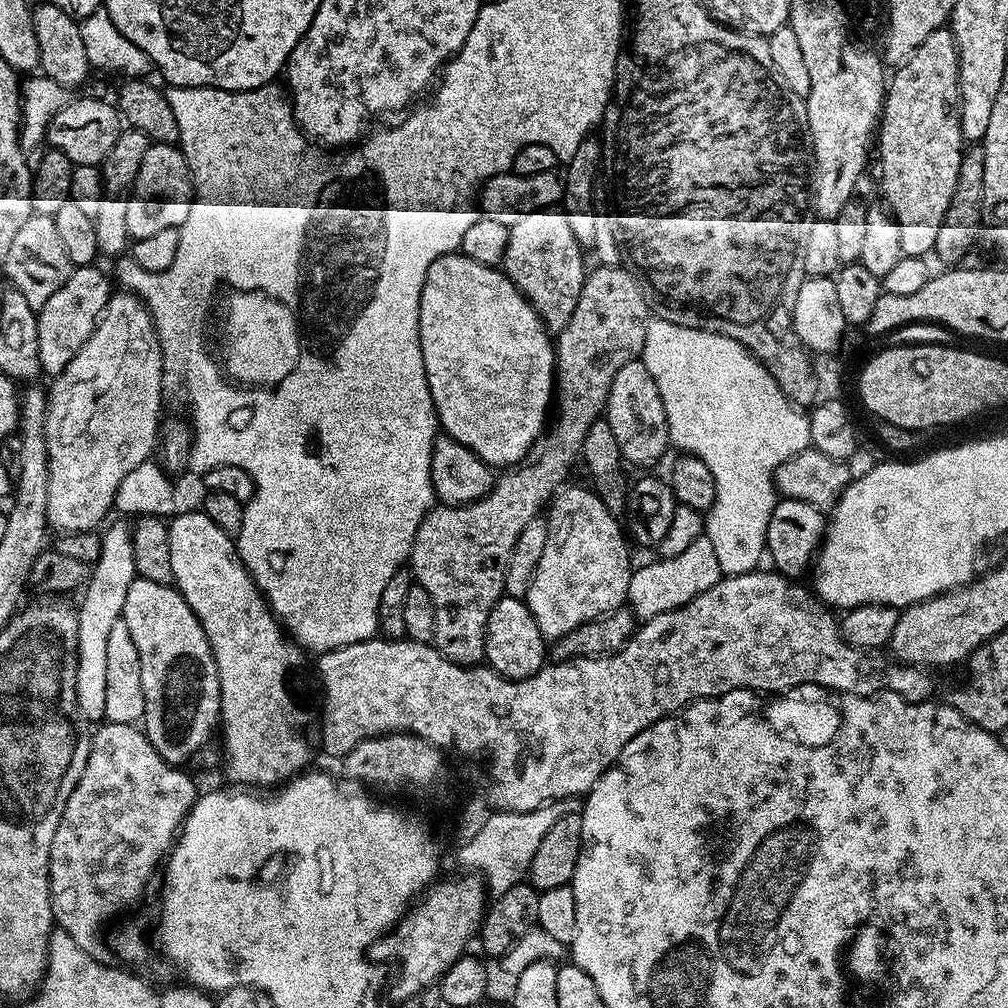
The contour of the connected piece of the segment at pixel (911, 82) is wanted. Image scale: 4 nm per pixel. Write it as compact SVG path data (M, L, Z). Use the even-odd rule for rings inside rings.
M945 26L934 30L934 34L930 34L930 38L926 38L926 42L922 42L922 46L918 46L918 50L914 50L914 54L904 64L899 65L895 69L896 72L891 73L890 79L886 84L886 95L884 98L884 110L880 113L878 121L878 148L880 144L880 192L884 195L883 203L886 205L887 211L895 220L900 238L902 240L902 250L906 256L922 256L927 257L933 251L935 246L935 238L938 236L938 230L944 224L950 208L950 198L954 196L954 186L958 184L958 166L964 157L966 141L962 130L960 129L960 110L957 104L960 98L960 51L956 49L956 43L952 37L951 27Z

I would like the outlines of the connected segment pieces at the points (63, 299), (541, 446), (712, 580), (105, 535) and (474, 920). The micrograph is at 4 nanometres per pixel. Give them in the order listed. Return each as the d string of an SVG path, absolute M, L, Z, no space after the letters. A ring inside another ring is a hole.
M73 267L70 278L46 301L46 306L38 310L38 358L40 371L48 378L55 378L70 366L70 362L82 350L82 346L96 329L100 315L108 304L110 287L108 280L99 272L99 267Z
M596 266L593 272L591 269L591 271L585 275L582 294L578 298L578 306L574 306L574 314L570 314L570 322L566 322L566 326L558 333L554 340L554 347L556 349L554 415L551 417L543 437L536 441L535 447L528 452L527 457L521 460L519 464L499 473L498 479L481 500L475 500L469 504L440 504L439 506L433 506L422 518L422 522L416 531L416 536L412 540L410 571L415 583L421 584L426 590L426 594L430 594L430 602L434 602L434 634L432 635L431 643L442 655L446 658L450 658L454 663L463 664L465 666L476 666L484 660L484 639L488 633L488 619L492 613L492 608L497 604L501 596L505 595L504 575L506 574L506 562L510 558L510 550L514 550L514 542L518 542L518 534L522 534L522 530L526 530L526 522L537 519L537 517L545 511L546 505L551 501L553 495L559 492L562 485L567 481L564 479L568 476L568 467L570 467L575 460L577 463L580 451L582 450L582 442L586 438L588 431L590 431L590 426L594 426L594 422L605 415L608 406L610 386L614 382L614 374L618 374L618 370L622 370L622 366L626 366L626 362L638 360L643 357L649 319L650 309L648 300L644 296L644 291L640 288L640 283L633 278L627 267Z
M702 535L688 549L682 550L682 554L674 554L674 558L656 558L653 564L644 564L641 568L639 565L628 583L626 604L632 609L632 615L637 621L653 620L658 614L666 614L670 610L681 608L683 604L689 604L694 598L698 598L698 594L710 590L710 586L717 584L720 579L722 573L718 566L718 557L714 555L714 546L710 546L707 536Z
M124 518L116 519L118 520L114 521L115 519L113 519L103 529L100 536L100 553L95 564L91 565L88 583L82 589L82 595L79 597L79 599L81 598L80 604L78 603L76 608L76 617L78 618L76 705L80 708L81 717L88 722L104 720L104 711L106 710L106 645L114 622L121 620L124 615L126 593L130 591L130 586L138 579L134 566L132 524Z
M464 874L461 880L442 880L433 883L400 917L400 923L370 949L373 957L376 955L380 960L397 960L400 963L400 973L392 988L393 994L400 1000L418 995L431 984L433 987L444 971L465 955L467 948L464 947L471 940L473 943L484 918L486 889L475 875Z

